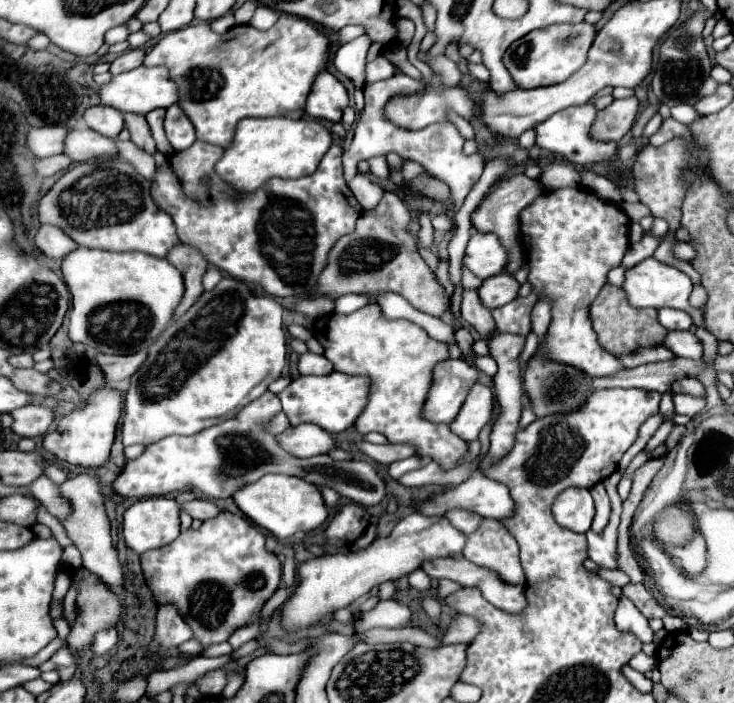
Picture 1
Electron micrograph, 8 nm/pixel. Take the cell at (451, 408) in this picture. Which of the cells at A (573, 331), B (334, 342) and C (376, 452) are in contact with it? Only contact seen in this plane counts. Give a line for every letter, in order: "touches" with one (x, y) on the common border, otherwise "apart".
A: apart
B: touches (427, 394)
C: apart

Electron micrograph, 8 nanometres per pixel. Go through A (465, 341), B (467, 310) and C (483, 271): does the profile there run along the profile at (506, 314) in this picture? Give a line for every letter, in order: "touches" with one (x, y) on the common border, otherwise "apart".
A: apart
B: touches (493, 321)
C: apart

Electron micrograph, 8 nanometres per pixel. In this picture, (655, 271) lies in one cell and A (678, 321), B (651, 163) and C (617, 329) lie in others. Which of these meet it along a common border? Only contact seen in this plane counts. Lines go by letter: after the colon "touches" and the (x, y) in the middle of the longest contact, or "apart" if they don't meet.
A: touches (680, 310)
B: touches (675, 267)
C: touches (633, 306)

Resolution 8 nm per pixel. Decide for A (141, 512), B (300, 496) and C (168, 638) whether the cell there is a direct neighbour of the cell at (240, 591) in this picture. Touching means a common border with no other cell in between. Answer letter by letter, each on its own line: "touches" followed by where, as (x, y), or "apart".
A: touches (161, 546)
B: touches (256, 525)
C: touches (181, 615)

